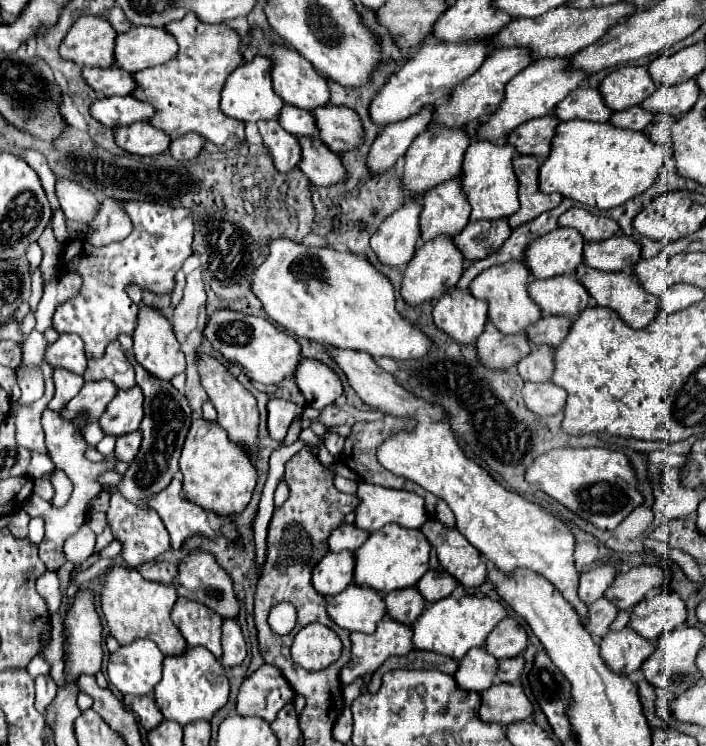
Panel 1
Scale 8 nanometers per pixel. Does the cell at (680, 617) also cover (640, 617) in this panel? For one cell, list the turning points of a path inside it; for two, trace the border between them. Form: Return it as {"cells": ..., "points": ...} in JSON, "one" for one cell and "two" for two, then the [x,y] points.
{"cells":"one","points":[[662,617]]}

